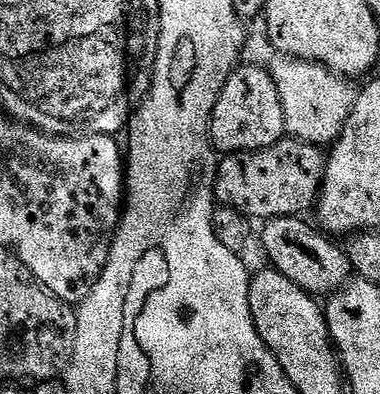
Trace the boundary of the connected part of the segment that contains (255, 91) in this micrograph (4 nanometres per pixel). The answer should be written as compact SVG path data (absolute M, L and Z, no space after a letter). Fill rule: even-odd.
M255 65L237 66L214 105L210 124L213 148L220 153L265 151L285 135L282 97L278 97L278 85L274 85L270 73Z

